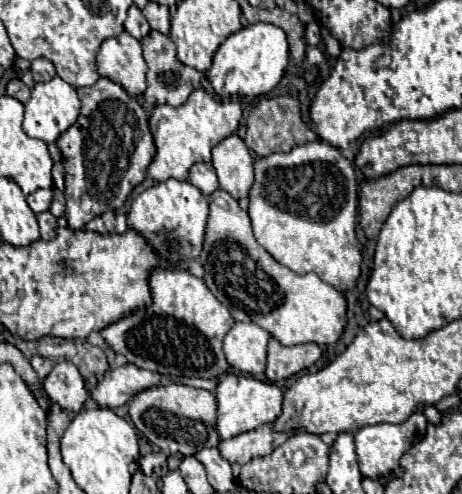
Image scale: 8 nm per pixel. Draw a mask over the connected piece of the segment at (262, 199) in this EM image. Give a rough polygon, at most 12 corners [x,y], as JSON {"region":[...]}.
{"region":[[313,141],[255,161],[253,233],[341,293],[361,267],[355,167]]}

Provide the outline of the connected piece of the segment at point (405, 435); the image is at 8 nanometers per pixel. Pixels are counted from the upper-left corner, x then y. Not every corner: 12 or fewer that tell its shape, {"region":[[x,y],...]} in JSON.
{"region":[[427,419],[367,425],[355,433],[363,477],[387,475],[425,437]]}

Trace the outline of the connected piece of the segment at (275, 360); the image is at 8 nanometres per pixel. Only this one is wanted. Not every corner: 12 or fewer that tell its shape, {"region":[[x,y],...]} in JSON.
{"region":[[271,339],[269,381],[283,381],[321,357],[315,343],[285,347]]}

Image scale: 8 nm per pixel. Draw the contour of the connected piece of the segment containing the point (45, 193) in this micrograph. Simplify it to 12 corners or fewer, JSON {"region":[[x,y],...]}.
{"region":[[37,189],[27,197],[33,213],[51,205],[51,189]]}

